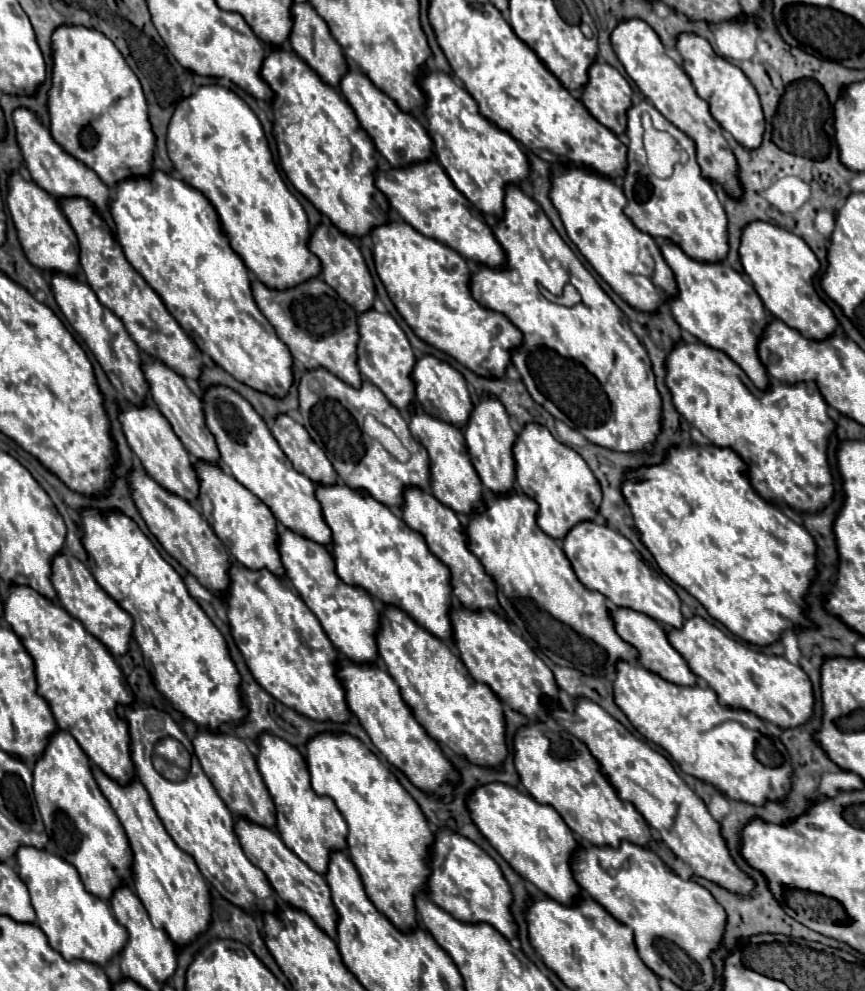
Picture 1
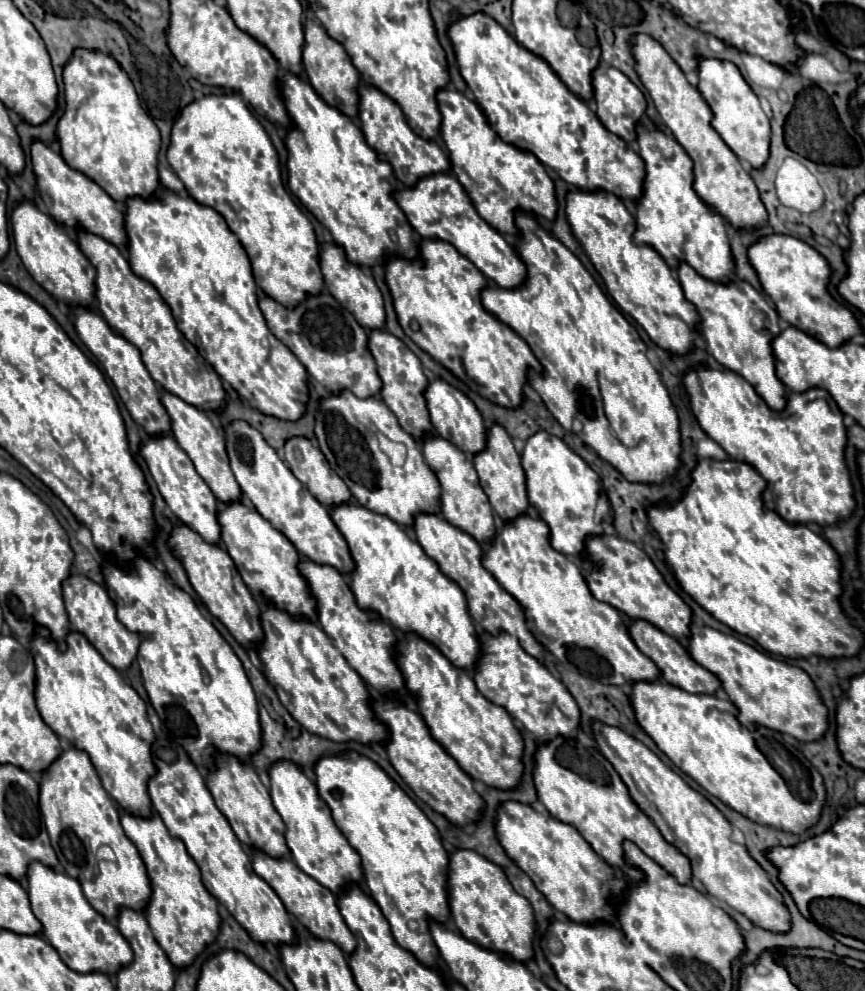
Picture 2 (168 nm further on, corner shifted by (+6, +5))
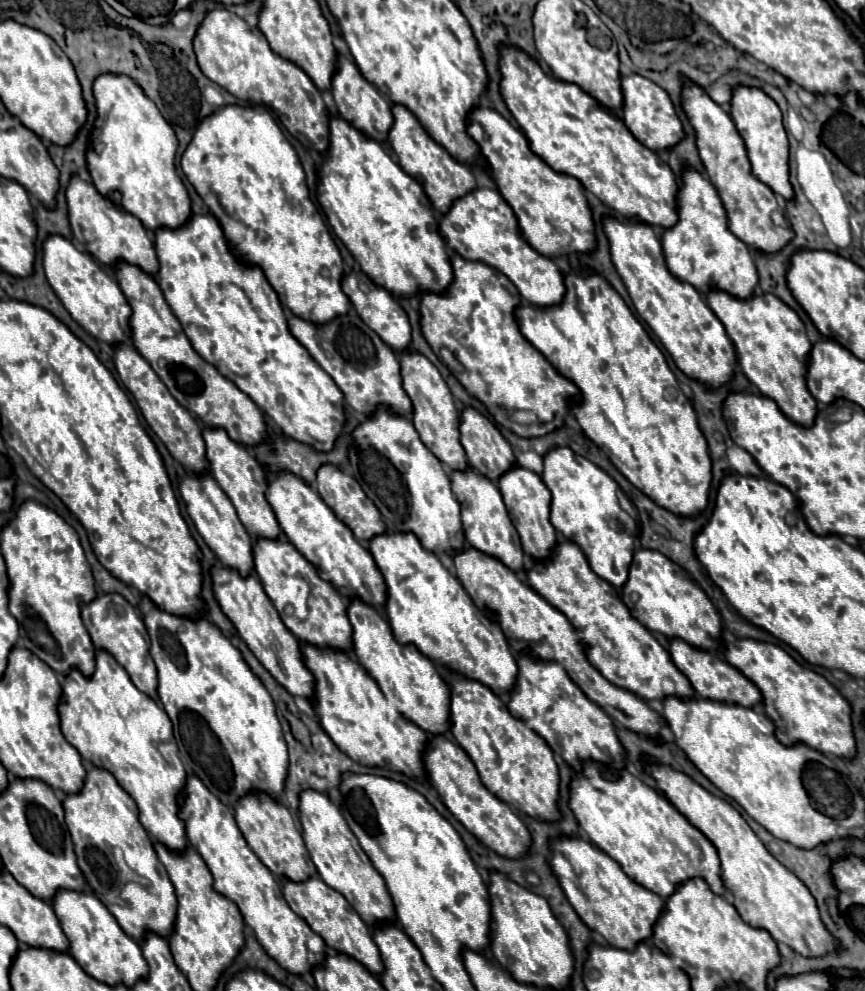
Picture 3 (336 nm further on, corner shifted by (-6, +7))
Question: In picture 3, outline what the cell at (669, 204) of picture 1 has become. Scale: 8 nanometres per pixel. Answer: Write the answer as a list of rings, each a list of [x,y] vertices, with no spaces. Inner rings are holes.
[[[686,168],[682,176],[682,188],[678,192],[678,218],[676,226],[664,230],[662,236],[668,270],[702,294],[708,292],[708,288],[724,288],[724,292],[732,292],[732,296],[740,296],[740,300],[752,296],[758,286],[752,252],[730,232],[716,188],[706,176],[692,168]]]

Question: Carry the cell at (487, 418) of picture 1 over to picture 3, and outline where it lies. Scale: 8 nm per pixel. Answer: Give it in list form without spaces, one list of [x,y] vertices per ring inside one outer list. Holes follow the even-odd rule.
[[[514,466],[510,472],[506,472],[500,478],[500,492],[502,492],[504,504],[508,508],[510,520],[520,534],[524,552],[532,560],[536,560],[536,556],[548,556],[548,552],[552,552],[552,544],[558,544],[558,536],[548,520],[548,504],[550,504],[552,496],[548,492],[548,488],[544,488],[544,482],[540,480],[540,476],[536,476],[530,470],[524,470],[520,466]]]

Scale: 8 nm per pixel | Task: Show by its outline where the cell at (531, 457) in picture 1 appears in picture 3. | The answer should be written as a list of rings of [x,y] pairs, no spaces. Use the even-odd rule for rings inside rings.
[[[556,448],[544,456],[544,484],[552,492],[550,522],[566,538],[572,540],[588,558],[592,570],[608,580],[614,588],[622,588],[628,580],[628,568],[634,556],[634,536],[638,524],[618,504],[618,484],[596,464],[578,456],[570,448]]]

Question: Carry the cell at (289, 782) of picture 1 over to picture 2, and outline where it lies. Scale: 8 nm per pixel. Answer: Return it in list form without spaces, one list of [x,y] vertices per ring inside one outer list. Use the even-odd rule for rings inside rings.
[[[276,760],[268,768],[270,778],[270,796],[274,808],[282,816],[286,824],[286,844],[290,848],[290,858],[304,870],[308,876],[318,880],[324,888],[338,894],[346,884],[358,882],[362,878],[360,858],[356,858],[356,850],[348,846],[348,840],[332,822],[332,814],[328,804],[318,796],[316,786],[306,774],[300,770],[298,764],[290,760]]]

